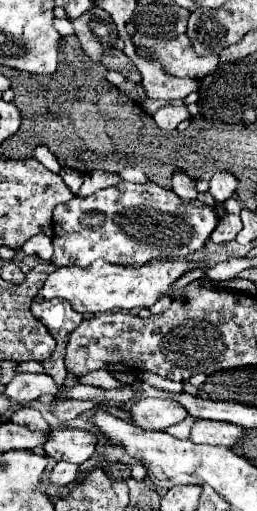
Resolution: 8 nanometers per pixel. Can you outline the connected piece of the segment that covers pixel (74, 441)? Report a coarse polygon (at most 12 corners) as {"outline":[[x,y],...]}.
{"outline":[[54,428],[44,448],[56,462],[82,464],[98,438],[80,428]]}

